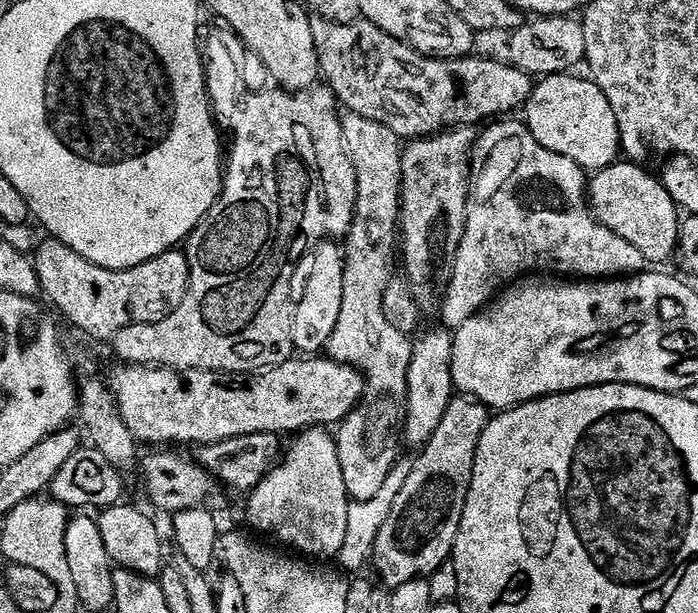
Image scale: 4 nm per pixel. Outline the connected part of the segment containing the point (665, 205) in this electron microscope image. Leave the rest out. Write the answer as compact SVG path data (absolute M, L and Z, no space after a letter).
M617 162L609 168L599 169L590 180L592 211L602 223L614 230L630 246L642 250L645 261L660 266L663 260L677 255L680 247L681 209L670 198L663 183L636 162Z

